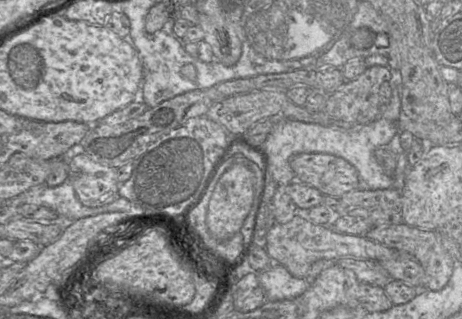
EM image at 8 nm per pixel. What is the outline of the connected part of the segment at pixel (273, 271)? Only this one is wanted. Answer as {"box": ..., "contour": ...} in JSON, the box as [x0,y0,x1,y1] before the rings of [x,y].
{"box":[257,263,309,302],"contour":[[[273,263],[269,269],[257,273],[267,302],[294,299],[309,287],[305,279],[292,276],[284,266],[278,263]]]}

